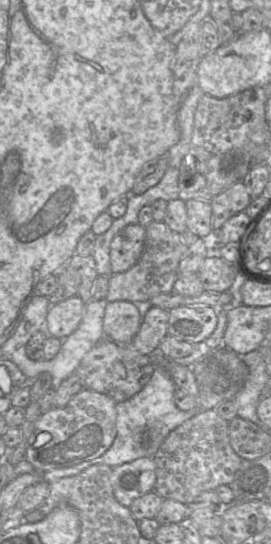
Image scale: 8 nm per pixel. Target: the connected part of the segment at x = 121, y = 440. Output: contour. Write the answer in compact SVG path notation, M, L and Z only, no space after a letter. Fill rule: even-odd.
M156 366L149 382L131 398L117 403L116 437L109 449L100 457L82 462L76 466L57 469L41 474L41 481L48 483L80 474L85 469L105 464L116 467L142 457L153 458L160 445L168 434L200 412L198 407L189 410L180 410L174 401L176 385L170 374L163 366Z

